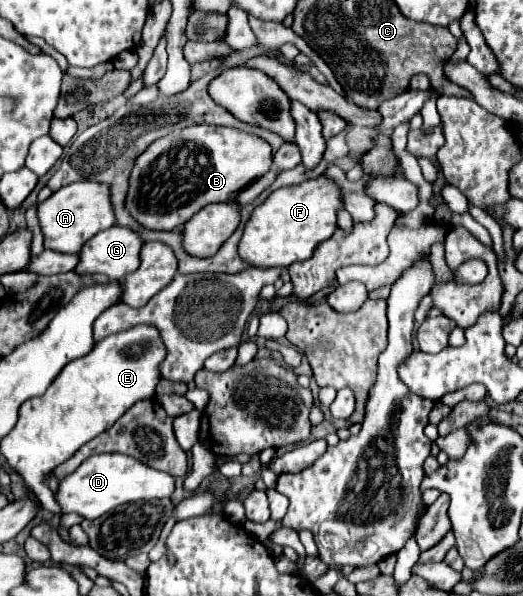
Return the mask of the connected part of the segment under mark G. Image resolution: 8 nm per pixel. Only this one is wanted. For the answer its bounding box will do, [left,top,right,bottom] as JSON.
[77,226,141,282]

